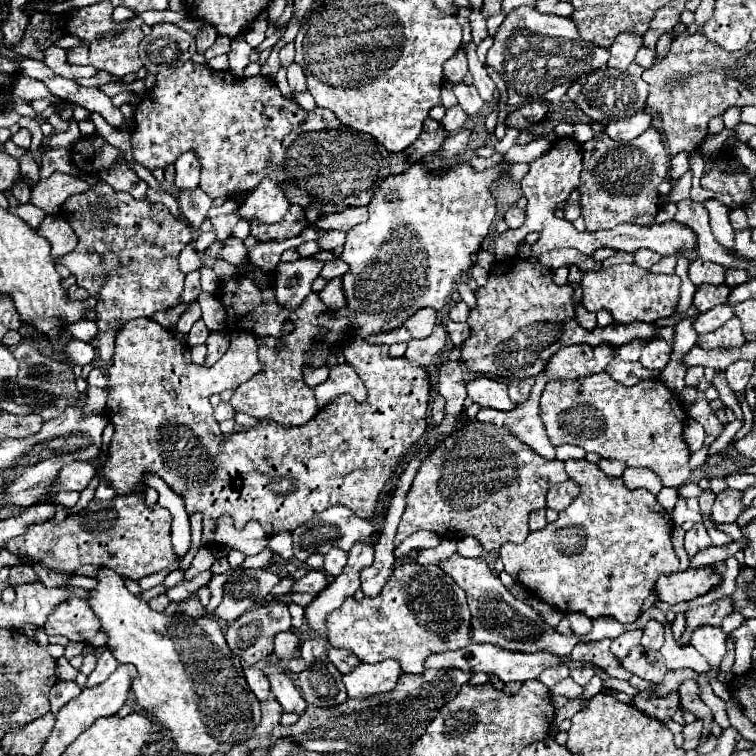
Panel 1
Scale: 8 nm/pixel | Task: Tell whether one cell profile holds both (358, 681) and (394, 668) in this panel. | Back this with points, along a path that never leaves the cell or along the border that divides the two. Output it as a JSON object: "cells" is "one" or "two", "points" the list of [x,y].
{"cells":"one","points":[[367,675]]}

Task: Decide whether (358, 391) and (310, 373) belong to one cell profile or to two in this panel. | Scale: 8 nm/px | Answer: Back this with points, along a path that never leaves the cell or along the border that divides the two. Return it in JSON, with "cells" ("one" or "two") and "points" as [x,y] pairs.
{"cells":"two","points":[[313,388],[322,384],[324,381],[328,379],[329,369]]}

